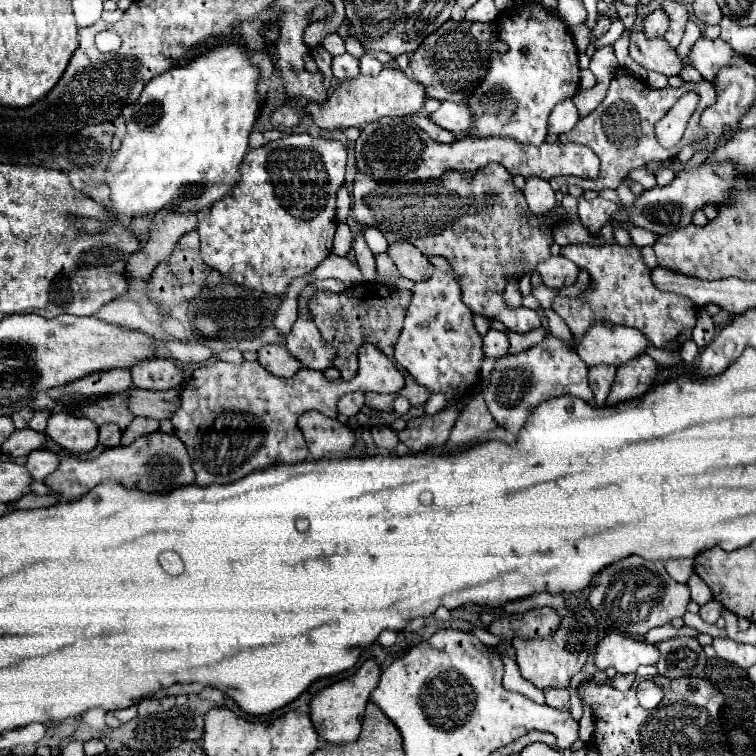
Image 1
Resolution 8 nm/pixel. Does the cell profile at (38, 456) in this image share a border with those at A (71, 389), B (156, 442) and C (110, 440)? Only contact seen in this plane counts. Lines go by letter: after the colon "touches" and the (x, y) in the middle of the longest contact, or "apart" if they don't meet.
A: apart
B: touches (55, 469)
C: apart

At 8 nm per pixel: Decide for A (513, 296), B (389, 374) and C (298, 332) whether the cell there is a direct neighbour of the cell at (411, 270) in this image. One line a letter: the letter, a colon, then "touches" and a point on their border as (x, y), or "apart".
A: apart
B: apart
C: apart

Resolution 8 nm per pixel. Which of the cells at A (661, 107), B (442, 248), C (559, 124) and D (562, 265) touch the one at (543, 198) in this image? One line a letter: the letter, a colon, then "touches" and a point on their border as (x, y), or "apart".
A: touches (551, 186)
B: touches (526, 202)
C: apart
D: apart

